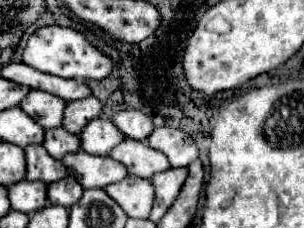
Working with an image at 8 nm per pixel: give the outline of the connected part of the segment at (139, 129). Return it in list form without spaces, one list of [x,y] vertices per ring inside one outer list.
[[[121,110],[111,116],[111,122],[123,132],[125,138],[145,140],[153,130],[153,120],[139,110]]]

